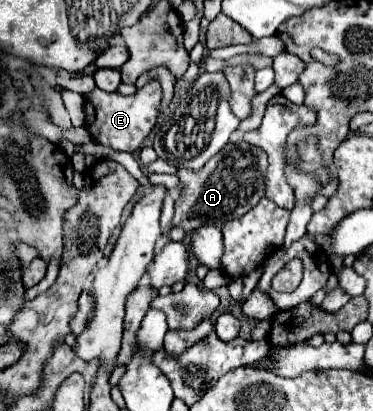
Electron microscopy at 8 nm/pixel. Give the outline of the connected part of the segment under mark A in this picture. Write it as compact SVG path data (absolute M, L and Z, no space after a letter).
M246 141L228 143L220 149L200 171L178 171L178 177L184 183L184 191L174 203L174 217L170 227L180 227L182 221L192 221L192 229L202 225L222 225L232 221L252 207L256 207L258 199L264 197L264 171L268 169L268 155L260 151L260 147L252 147Z

